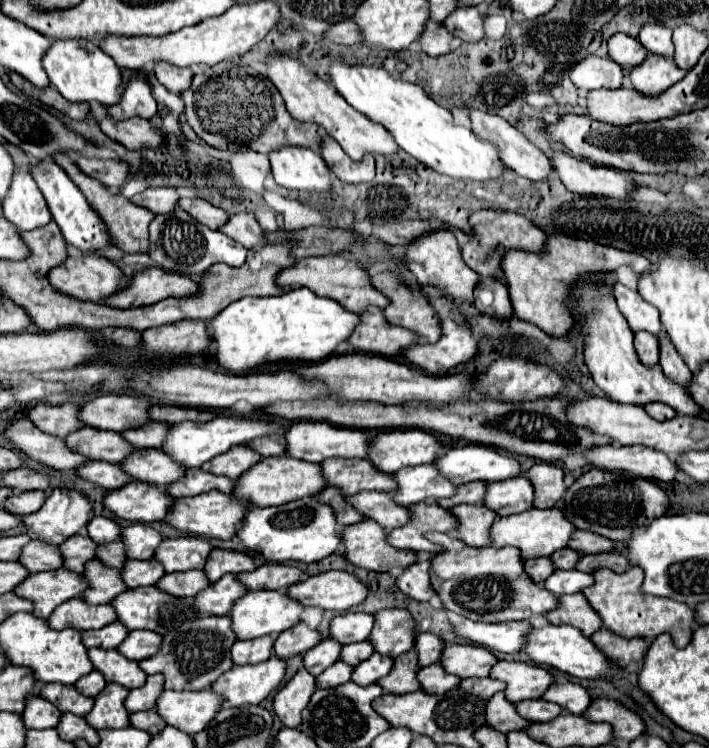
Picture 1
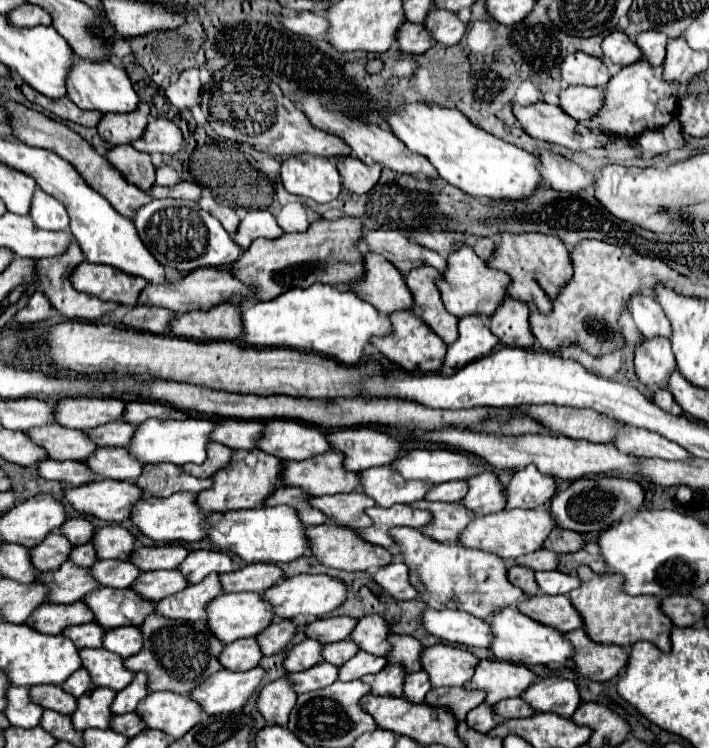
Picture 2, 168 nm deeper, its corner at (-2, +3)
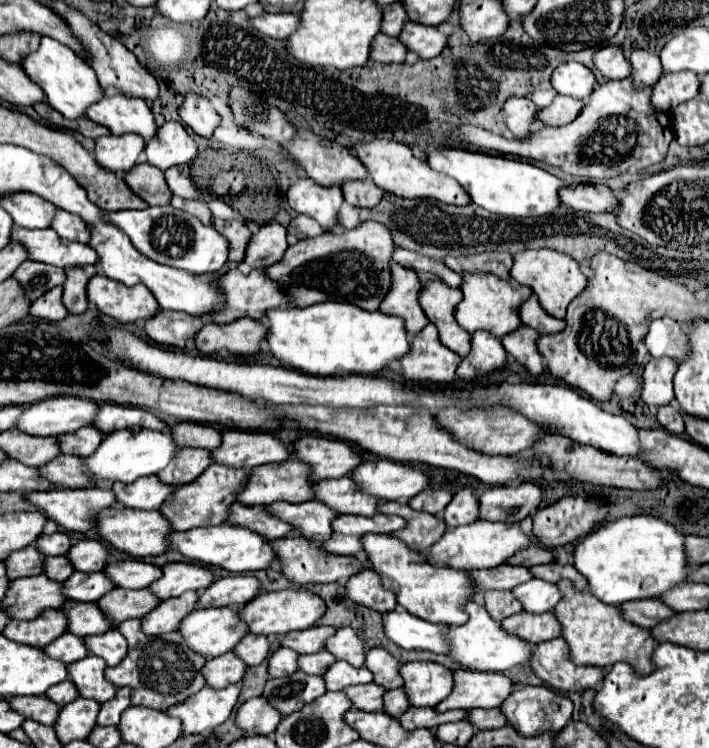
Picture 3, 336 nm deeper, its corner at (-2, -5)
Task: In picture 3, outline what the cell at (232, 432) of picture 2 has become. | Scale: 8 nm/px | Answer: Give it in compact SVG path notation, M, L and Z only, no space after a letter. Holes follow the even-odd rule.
M177 423L167 429L175 439L179 439L179 447L203 447L203 449L215 449L221 445L221 433L219 429L211 425L199 425L199 423Z

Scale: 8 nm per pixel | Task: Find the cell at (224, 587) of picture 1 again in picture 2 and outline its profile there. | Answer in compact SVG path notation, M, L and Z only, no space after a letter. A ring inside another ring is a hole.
M211 573L201 583L189 585L183 591L159 601L155 613L179 621L207 619L207 605L221 593L223 589L221 589L219 575Z

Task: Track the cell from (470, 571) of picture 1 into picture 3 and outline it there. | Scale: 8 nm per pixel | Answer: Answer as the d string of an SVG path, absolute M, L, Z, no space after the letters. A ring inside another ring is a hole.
M367 533L361 537L361 545L363 545L363 551L367 553L371 569L381 577L383 587L391 589L397 597L397 603L405 607L411 615L431 623L443 623L449 627L463 625L467 621L467 613L461 607L471 597L473 589L465 571L429 565L423 559L423 555L407 549L403 541L391 535Z

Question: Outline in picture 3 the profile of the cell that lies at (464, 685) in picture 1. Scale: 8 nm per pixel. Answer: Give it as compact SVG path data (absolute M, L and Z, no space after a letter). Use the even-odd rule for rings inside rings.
M409 707L401 717L399 723L403 725L403 729L413 731L419 727L427 727L427 729L437 729L437 725L441 723L449 723L449 721L461 721L465 719L467 711L457 709L457 711L445 711L445 713L437 713L433 707Z

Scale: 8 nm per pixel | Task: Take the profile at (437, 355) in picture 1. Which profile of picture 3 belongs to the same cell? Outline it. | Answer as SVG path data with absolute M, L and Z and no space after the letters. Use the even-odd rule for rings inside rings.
M475 331L471 339L471 351L467 357L463 357L457 369L457 379L471 383L497 369L503 369L505 363L507 351L503 349L501 339L487 331Z

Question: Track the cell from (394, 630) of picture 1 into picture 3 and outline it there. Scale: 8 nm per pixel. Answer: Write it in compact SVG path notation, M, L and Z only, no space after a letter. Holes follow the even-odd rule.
M351 627L337 629L337 633L327 639L325 649L331 655L335 655L335 659L347 661L353 667L361 667L365 663L363 641L357 637L357 633Z

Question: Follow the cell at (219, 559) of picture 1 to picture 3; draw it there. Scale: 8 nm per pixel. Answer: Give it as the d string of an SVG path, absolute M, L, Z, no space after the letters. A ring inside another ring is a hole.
M167 563L161 567L163 575L149 585L149 591L163 599L179 597L185 591L201 591L213 583L209 569L191 563Z

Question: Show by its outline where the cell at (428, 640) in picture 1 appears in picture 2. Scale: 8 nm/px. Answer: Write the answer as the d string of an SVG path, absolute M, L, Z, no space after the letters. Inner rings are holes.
M391 635L389 641L393 649L391 655L387 655L387 661L403 663L407 673L415 673L421 669L421 653L423 653L421 641L407 635Z

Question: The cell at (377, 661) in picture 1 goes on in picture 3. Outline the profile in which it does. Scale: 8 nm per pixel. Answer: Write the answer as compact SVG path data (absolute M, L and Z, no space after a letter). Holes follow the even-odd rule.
M335 661L327 669L327 675L323 675L327 691L341 691L349 685L361 685L361 683L371 683L373 675L365 667L351 667L345 661Z

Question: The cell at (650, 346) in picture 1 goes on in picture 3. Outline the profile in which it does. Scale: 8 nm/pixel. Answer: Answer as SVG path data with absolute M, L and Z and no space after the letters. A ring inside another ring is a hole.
M669 357L651 359L643 371L641 397L649 407L663 407L673 401L673 377L677 363Z

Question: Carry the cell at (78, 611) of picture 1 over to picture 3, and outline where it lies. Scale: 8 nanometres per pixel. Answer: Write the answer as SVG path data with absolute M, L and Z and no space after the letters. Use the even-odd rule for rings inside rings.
M47 609L47 613L41 613L39 617L31 621L13 619L11 625L3 629L3 635L7 635L15 643L25 643L25 645L43 649L45 645L55 641L65 631L67 631L65 613L59 609Z

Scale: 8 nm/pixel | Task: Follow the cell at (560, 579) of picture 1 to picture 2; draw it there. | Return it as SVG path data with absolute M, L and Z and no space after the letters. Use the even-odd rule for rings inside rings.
M539 571L535 573L537 585L545 595L569 595L571 589L577 589L581 585L577 573L561 573L555 571Z

